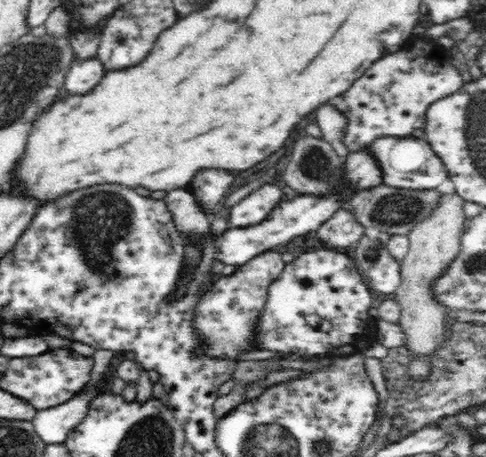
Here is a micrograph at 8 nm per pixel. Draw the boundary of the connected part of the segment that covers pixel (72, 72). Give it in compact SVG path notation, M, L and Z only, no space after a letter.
M97 57L94 59L77 58L68 69L65 88L72 95L86 95L88 91L92 91L92 87L100 83L104 73L103 64Z

